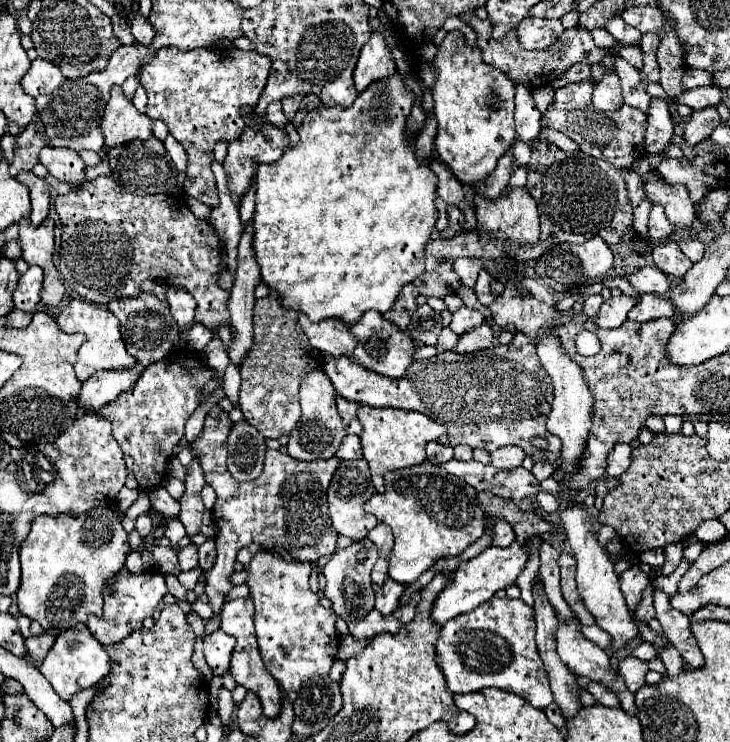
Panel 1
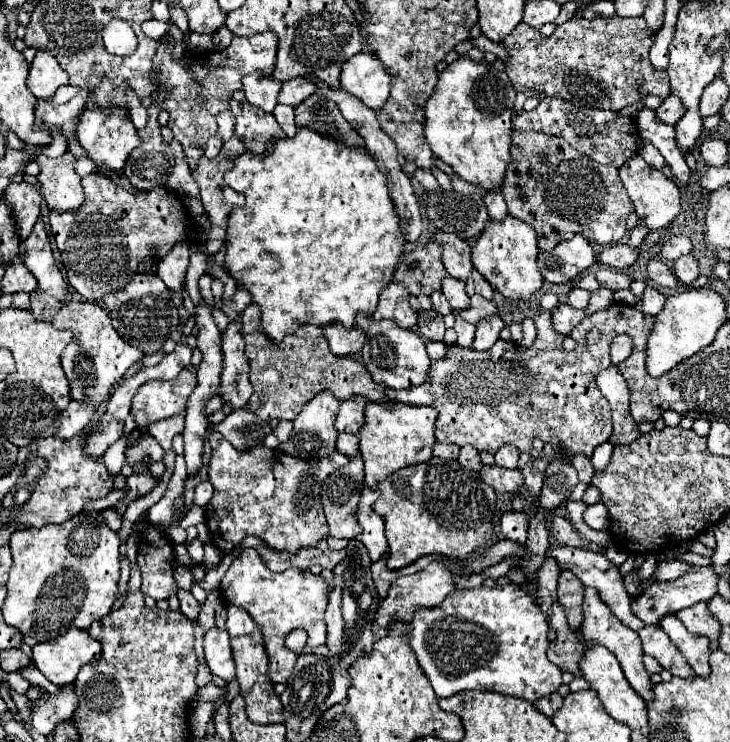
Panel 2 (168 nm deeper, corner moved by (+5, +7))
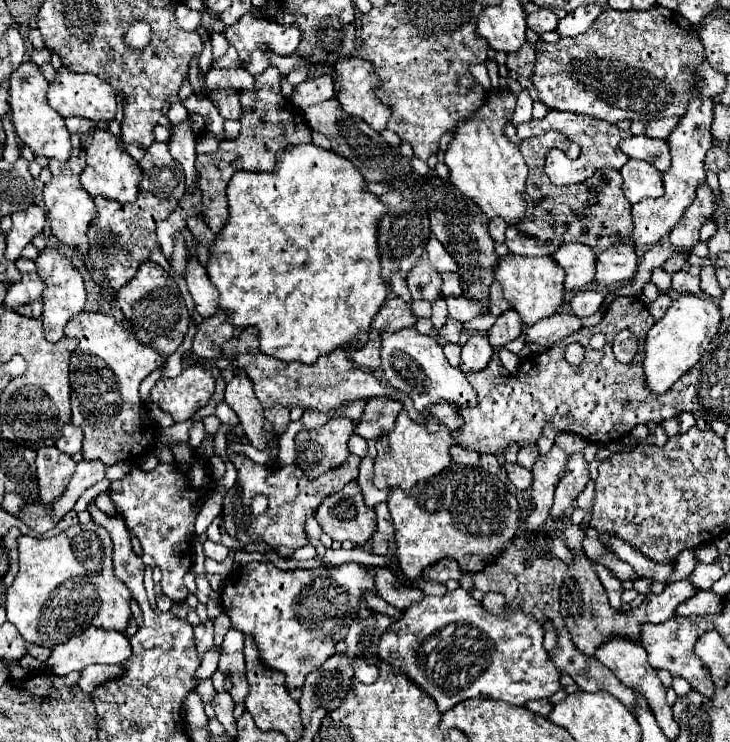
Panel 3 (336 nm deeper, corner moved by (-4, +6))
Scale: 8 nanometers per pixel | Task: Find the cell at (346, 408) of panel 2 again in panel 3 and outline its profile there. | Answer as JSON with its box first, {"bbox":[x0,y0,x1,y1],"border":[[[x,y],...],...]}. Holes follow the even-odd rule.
{"bbox":[355,396,403,440],"border":[[[385,396],[369,398],[363,408],[361,418],[355,422],[355,434],[369,440],[383,434],[385,430],[391,430],[401,408],[403,406],[399,402]]]}

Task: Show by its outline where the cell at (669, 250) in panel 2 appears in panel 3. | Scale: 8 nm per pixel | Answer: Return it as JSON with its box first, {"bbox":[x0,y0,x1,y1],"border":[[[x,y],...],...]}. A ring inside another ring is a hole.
{"bbox":[663,252,689,274],"border":[[[677,252],[677,254],[673,254],[673,256],[663,264],[663,270],[669,272],[669,274],[673,274],[673,272],[677,272],[677,270],[683,268],[683,264],[687,262],[687,258],[689,258],[689,252]]]}

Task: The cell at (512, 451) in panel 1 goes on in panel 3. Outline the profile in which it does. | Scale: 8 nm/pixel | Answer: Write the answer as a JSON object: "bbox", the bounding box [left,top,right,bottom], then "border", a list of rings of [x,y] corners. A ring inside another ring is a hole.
{"bbox":[517,444,539,470],"border":[[[533,444],[533,446],[527,446],[527,448],[519,450],[519,454],[517,454],[517,464],[523,466],[523,468],[527,468],[527,470],[531,470],[531,466],[533,466],[535,460],[537,460],[537,456],[539,456],[537,446],[535,446],[535,444]]]}

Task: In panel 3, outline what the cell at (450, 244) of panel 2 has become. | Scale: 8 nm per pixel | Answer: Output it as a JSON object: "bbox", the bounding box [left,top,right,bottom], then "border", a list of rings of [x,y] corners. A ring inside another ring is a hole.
{"bbox":[427,238,459,272],"border":[[[429,238],[427,242],[427,256],[431,260],[431,264],[435,266],[437,272],[459,272],[457,262],[451,258],[451,254],[443,248],[443,244],[437,238]]]}

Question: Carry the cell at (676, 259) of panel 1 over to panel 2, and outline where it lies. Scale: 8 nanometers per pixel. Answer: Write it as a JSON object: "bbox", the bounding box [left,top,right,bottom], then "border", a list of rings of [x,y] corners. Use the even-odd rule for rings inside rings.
{"bbox":[674,255,700,285],"border":[[[684,255],[674,263],[674,273],[676,273],[676,277],[680,279],[682,285],[690,285],[698,279],[700,269],[698,269],[698,263],[692,255]]]}

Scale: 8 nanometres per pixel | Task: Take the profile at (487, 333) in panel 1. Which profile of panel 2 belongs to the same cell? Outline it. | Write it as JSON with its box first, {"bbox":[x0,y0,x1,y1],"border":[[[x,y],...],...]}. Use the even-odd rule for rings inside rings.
{"bbox":[474,315,504,351],"border":[[[500,315],[484,317],[484,319],[476,325],[474,349],[478,349],[478,351],[490,349],[490,347],[500,339],[500,331],[502,331],[502,329],[504,329],[504,321],[502,321]]]}

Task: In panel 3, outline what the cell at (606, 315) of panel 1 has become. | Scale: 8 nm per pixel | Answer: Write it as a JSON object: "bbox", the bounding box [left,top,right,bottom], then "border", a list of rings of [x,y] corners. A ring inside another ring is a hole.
{"bbox":[527,312,583,348],"border":[[[559,312],[559,314],[553,314],[549,318],[543,318],[535,326],[531,326],[527,330],[527,342],[535,342],[543,348],[549,348],[551,344],[577,332],[581,326],[583,326],[581,318],[577,318],[575,314]]]}

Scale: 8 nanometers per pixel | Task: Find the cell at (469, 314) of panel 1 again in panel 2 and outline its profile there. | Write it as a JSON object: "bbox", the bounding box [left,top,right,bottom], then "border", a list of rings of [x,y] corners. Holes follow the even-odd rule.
{"bbox":[454,315,476,349],"border":[[[456,315],[454,331],[458,333],[458,341],[456,341],[456,345],[458,345],[458,347],[472,349],[472,341],[474,341],[474,331],[476,331],[476,327],[474,327],[472,323],[464,321],[460,315]]]}

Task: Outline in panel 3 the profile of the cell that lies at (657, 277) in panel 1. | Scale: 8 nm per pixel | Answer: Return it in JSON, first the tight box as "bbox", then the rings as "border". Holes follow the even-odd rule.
{"bbox":[673,272,699,294],"border":[[[675,272],[673,274],[673,288],[679,294],[699,294],[699,278],[691,276],[689,272]]]}

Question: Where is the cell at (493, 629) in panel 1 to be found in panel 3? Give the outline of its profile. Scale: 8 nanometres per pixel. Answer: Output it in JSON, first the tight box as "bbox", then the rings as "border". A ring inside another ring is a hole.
{"bbox":[377,588,561,712],"border":[[[463,588],[447,592],[441,598],[425,596],[423,600],[411,604],[403,618],[381,634],[377,654],[381,660],[405,670],[409,678],[437,702],[441,712],[447,712],[467,698],[491,698],[523,706],[529,700],[551,698],[561,688],[561,672],[543,648],[541,624],[535,622],[531,614],[523,614],[523,610],[511,606],[505,606],[503,614],[493,614]]]}

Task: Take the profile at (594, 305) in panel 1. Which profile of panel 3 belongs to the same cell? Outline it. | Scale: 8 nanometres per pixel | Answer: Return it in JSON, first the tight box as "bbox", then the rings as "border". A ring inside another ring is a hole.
{"bbox":[571,290,605,318],"border":[[[581,290],[571,298],[573,314],[579,316],[579,318],[591,316],[601,308],[603,300],[605,300],[605,296],[601,292],[597,292],[597,290]]]}

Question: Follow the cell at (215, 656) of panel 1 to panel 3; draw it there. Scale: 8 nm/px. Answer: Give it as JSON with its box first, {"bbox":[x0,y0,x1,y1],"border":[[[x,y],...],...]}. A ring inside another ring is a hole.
{"bbox":[219,652,249,702],"border":[[[243,652],[235,654],[221,654],[219,660],[219,672],[225,674],[225,690],[233,696],[233,702],[245,702],[245,696],[249,692],[249,684],[245,678],[245,658]]]}

